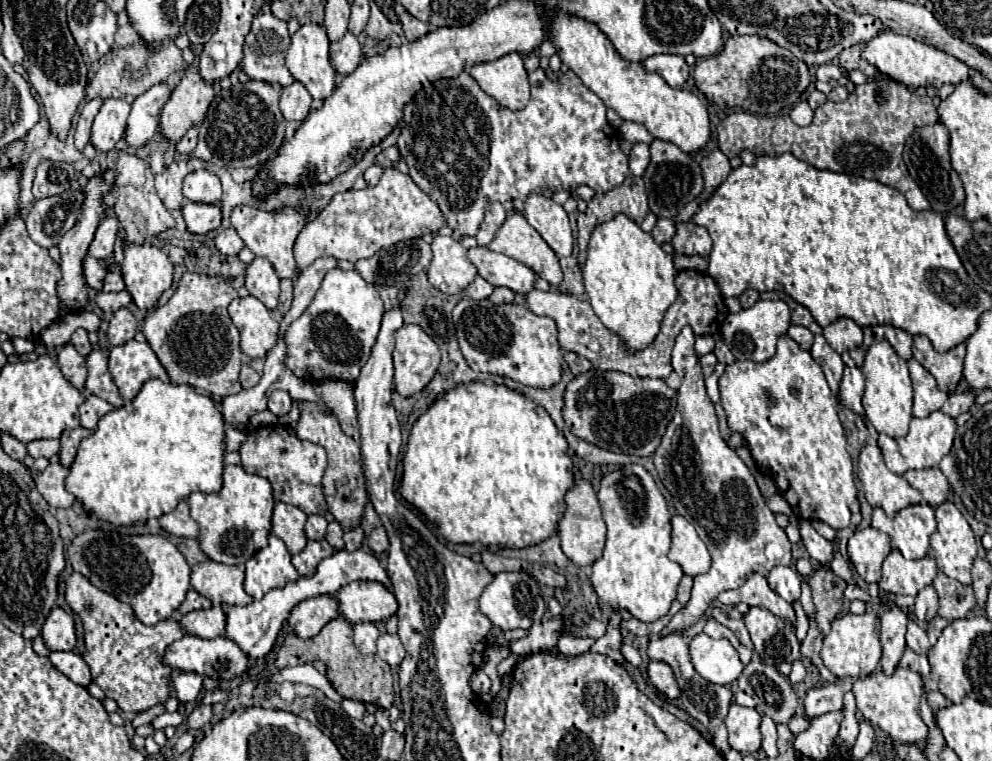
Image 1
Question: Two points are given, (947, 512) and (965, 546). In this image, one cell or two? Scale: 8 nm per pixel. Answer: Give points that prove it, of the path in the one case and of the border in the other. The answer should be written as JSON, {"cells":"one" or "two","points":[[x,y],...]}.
{"cells":"one","points":[[958,528]]}

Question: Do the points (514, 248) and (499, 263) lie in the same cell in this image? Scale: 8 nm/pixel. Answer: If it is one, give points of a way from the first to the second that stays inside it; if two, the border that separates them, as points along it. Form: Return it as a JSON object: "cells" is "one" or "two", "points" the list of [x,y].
{"cells":"two","points":[[487,247],[493,252],[505,254],[509,258],[514,258],[526,264],[538,277]]}

